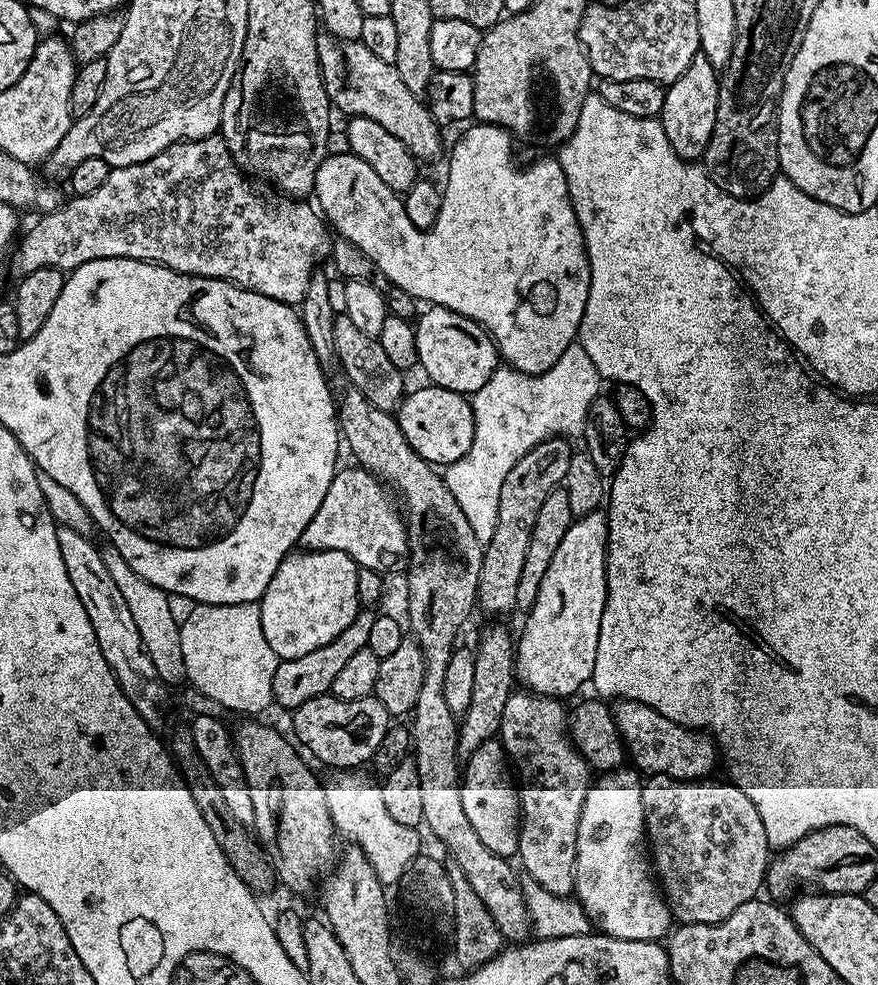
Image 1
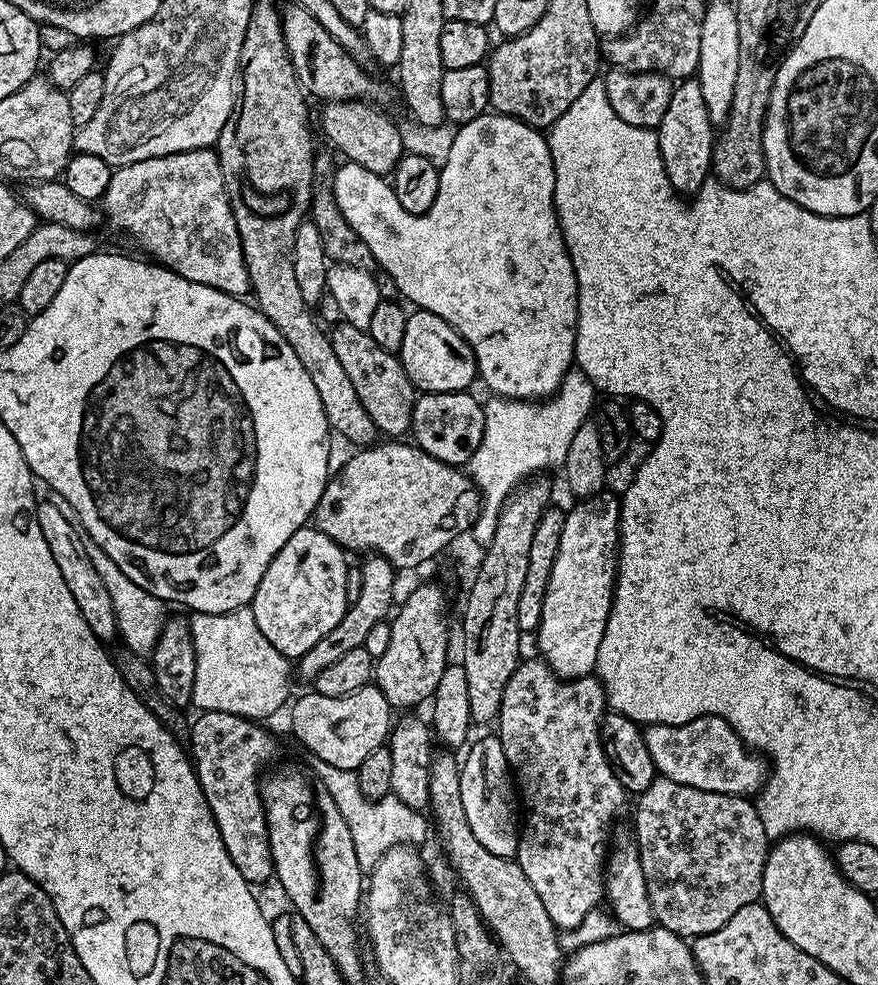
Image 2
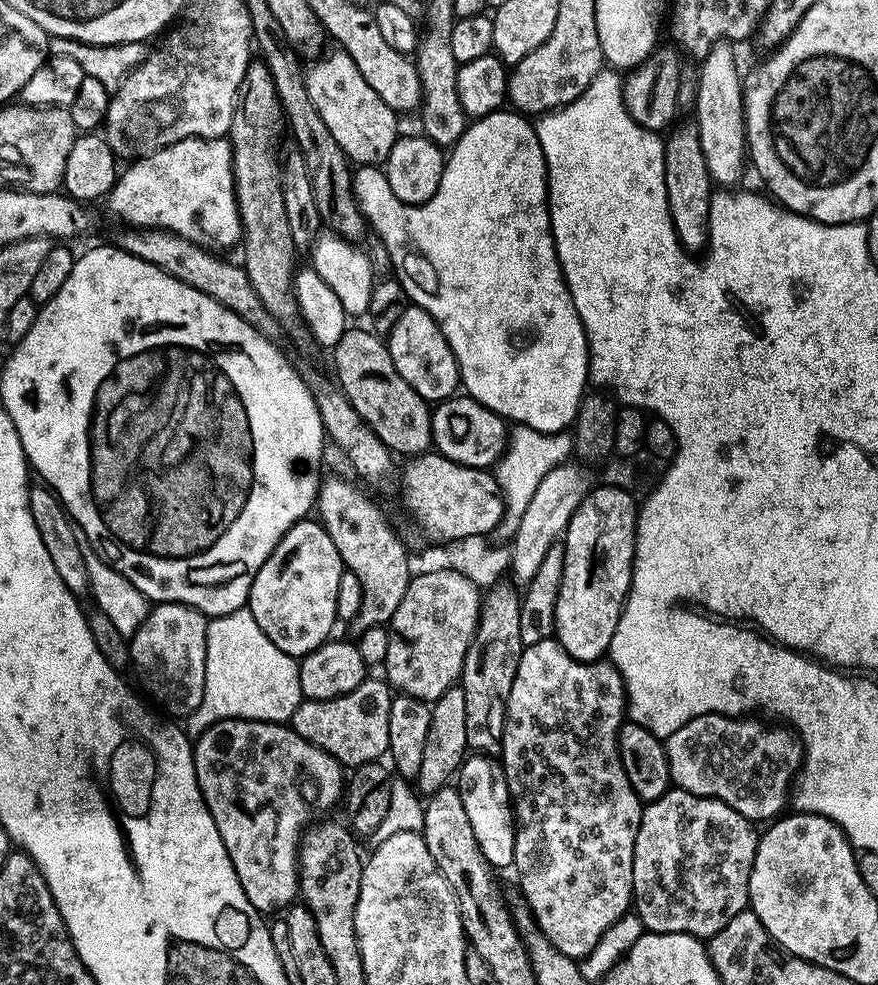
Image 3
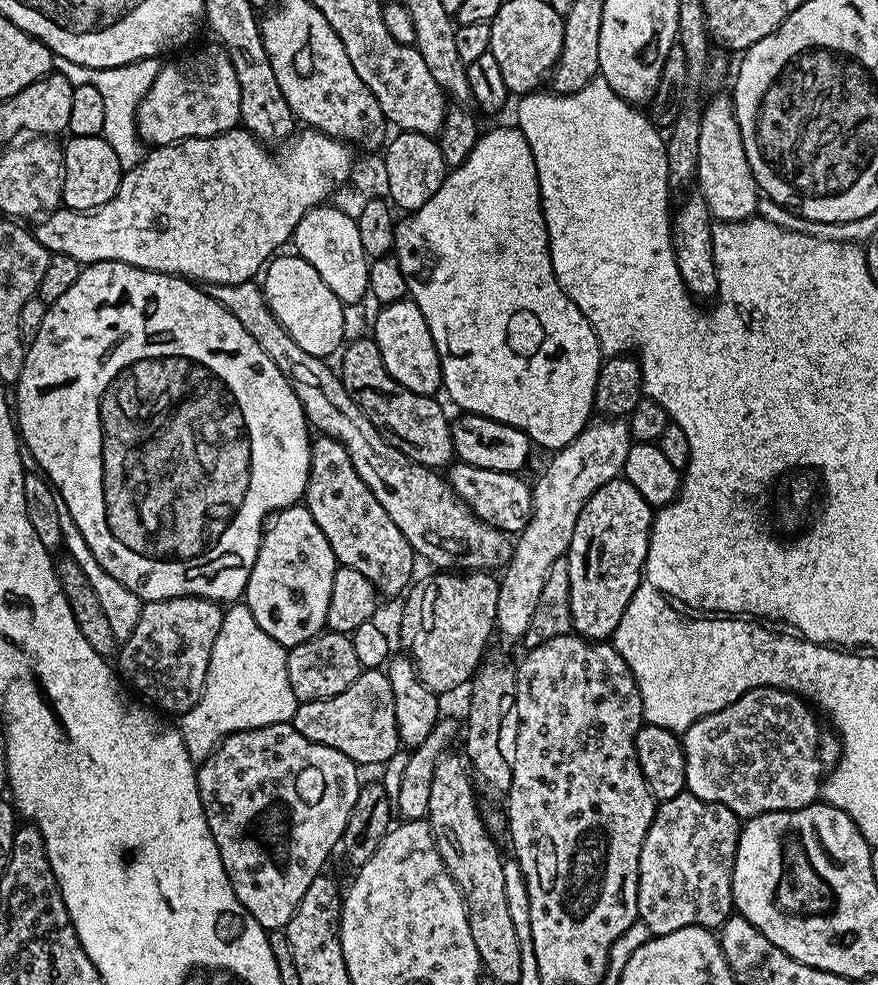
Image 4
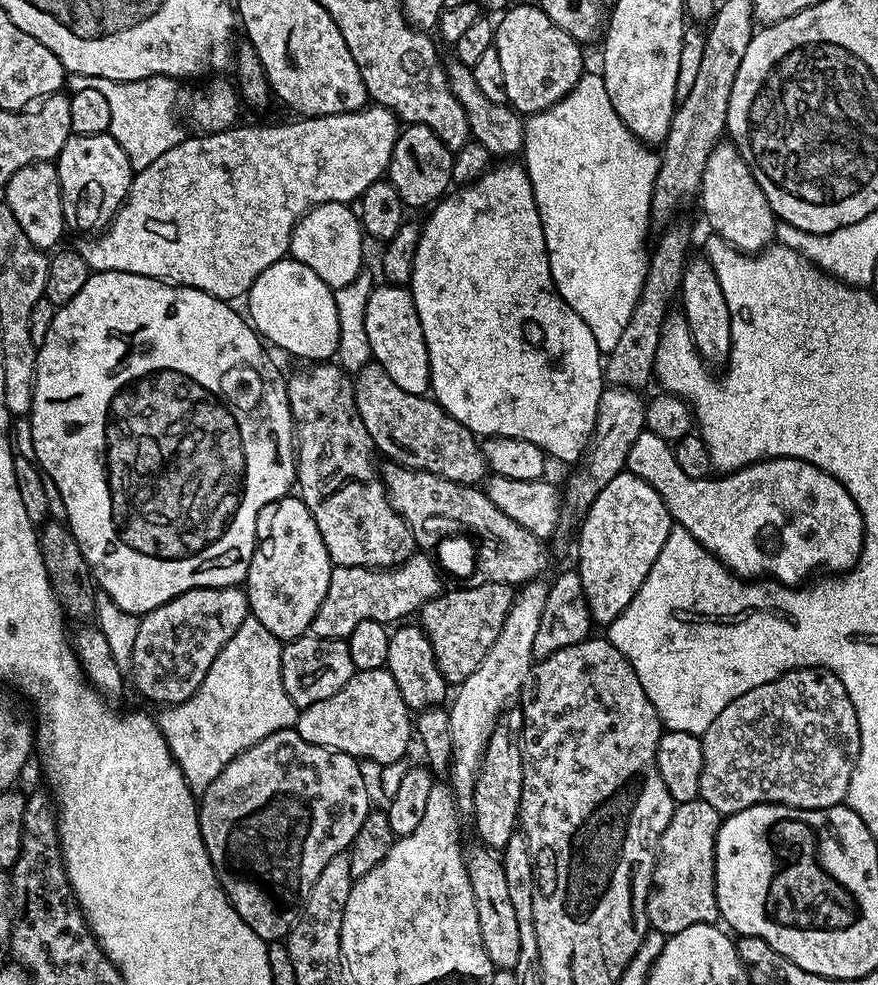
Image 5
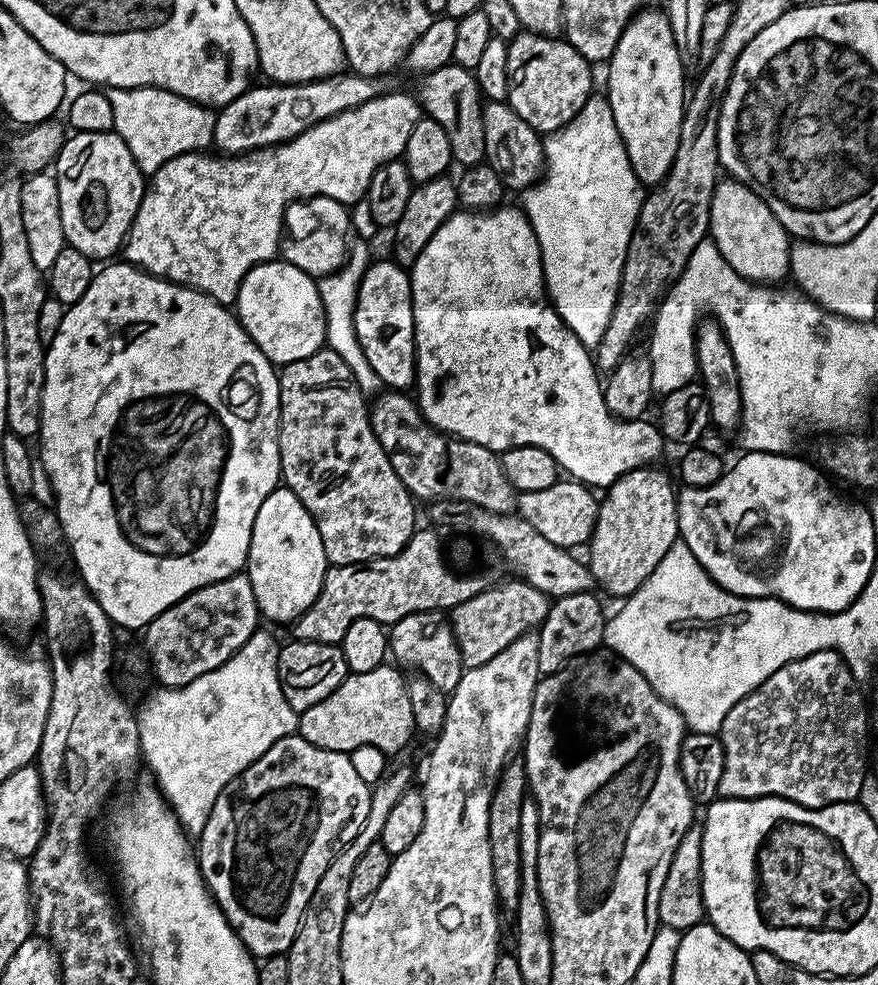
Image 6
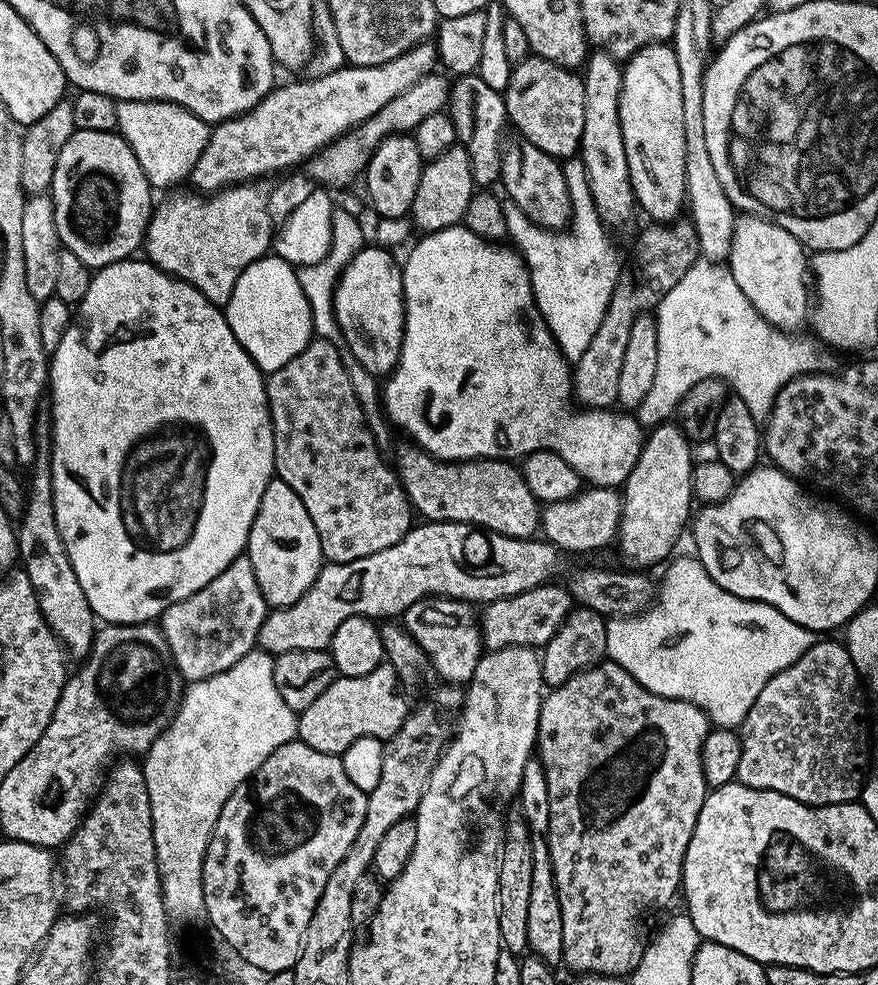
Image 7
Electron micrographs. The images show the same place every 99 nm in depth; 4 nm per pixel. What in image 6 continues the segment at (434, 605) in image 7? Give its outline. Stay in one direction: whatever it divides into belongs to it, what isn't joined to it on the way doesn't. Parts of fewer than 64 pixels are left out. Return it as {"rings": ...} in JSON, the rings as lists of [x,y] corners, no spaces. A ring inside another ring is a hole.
{"rings":[[[443,611],[406,614],[406,618],[402,618],[397,624],[387,629],[387,640],[387,651],[397,665],[405,669],[412,668],[408,670],[425,676],[430,682],[434,682],[434,686],[438,686],[438,690],[446,694],[454,691],[462,674],[466,671],[464,664],[460,661],[460,651],[452,633],[452,625]]]}

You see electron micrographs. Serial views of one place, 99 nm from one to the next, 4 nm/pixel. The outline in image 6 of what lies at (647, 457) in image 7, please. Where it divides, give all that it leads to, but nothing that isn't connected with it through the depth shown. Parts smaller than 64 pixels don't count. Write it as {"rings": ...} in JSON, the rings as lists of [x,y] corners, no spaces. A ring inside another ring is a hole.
{"rings":[[[660,466],[635,468],[618,478],[603,493],[592,538],[586,545],[586,563],[593,581],[612,596],[633,596],[654,574],[654,566],[662,562],[666,550],[678,539],[677,489]]]}

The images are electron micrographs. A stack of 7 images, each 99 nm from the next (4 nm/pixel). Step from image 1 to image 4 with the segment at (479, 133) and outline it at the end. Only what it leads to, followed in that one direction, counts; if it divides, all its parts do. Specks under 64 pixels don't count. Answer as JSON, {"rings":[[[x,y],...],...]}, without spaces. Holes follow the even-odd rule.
{"rings":[[[519,127],[492,128],[483,133],[480,141],[470,152],[470,158],[462,162],[462,166],[451,169],[445,175],[444,185],[417,212],[405,215],[396,225],[396,247],[394,255],[400,264],[402,274],[406,278],[408,296],[419,306],[426,318],[426,326],[430,326],[430,334],[434,338],[434,346],[441,356],[443,391],[460,407],[459,411],[474,416],[485,416],[491,420],[502,422],[506,426],[520,428],[527,434],[533,445],[551,450],[566,447],[574,438],[580,436],[582,429],[588,427],[593,415],[595,402],[595,383],[598,382],[602,353],[600,343],[590,326],[590,322],[578,310],[578,306],[562,290],[558,278],[554,274],[552,255],[548,249],[548,231],[544,221],[544,211],[540,205],[540,187],[538,186],[538,170],[534,166],[534,154],[530,150],[530,142],[520,132]]]}

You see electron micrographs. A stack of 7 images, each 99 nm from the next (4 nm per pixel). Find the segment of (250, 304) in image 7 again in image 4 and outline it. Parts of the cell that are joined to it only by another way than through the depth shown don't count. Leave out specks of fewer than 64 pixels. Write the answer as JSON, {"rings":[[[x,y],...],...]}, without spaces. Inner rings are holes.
{"rings":[[[298,254],[277,255],[263,271],[262,287],[271,312],[292,338],[308,354],[325,359],[341,349],[344,339],[344,305],[326,282],[319,277],[314,266],[310,266]]]}

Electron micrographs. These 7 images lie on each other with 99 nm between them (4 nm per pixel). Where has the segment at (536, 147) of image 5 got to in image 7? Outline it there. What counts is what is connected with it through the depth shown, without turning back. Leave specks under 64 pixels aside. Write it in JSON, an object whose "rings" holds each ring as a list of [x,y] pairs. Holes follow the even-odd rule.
{"rings":[[[568,158],[562,167],[572,203],[572,218],[566,230],[538,227],[522,214],[522,210],[518,210],[518,206],[514,206],[512,200],[505,199],[503,205],[508,236],[528,267],[534,302],[562,354],[569,362],[574,362],[582,358],[586,346],[590,346],[590,338],[594,338],[602,314],[606,314],[606,306],[622,279],[622,273],[616,248],[608,237],[609,229],[600,220],[592,201],[584,161]]]}

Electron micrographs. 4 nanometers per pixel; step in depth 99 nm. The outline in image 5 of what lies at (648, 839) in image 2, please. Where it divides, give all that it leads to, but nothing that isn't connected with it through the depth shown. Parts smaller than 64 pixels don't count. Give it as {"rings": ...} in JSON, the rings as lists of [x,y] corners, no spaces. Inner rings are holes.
{"rings":[[[698,799],[694,802],[686,802],[678,804],[676,810],[670,820],[670,826],[666,828],[660,839],[660,850],[656,854],[656,869],[652,875],[652,889],[648,895],[648,923],[657,932],[661,932],[664,937],[670,937],[678,934],[682,930],[686,930],[686,926],[698,926],[699,924],[716,924],[720,920],[719,900],[716,897],[716,839],[720,830],[720,821],[722,813],[714,810],[714,806],[710,806],[710,802]]]}

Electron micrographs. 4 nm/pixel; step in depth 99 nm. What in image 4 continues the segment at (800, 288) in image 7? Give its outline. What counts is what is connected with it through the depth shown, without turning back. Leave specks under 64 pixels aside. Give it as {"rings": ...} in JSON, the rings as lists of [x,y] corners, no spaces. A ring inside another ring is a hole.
{"rings":[[[731,95],[716,96],[703,105],[698,130],[696,180],[699,195],[704,197],[717,221],[750,220],[757,215],[756,203],[762,200],[762,193],[756,187],[756,175],[750,170],[746,146],[742,146],[742,130],[736,121],[736,106]]]}

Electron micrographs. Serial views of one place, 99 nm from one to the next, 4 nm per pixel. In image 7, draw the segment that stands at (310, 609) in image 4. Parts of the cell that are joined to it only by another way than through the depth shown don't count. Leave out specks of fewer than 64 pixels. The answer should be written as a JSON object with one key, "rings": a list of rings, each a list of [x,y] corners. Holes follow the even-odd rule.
{"rings":[[[273,478],[262,494],[258,514],[250,526],[246,554],[250,558],[250,566],[254,566],[254,578],[258,578],[258,590],[262,590],[262,598],[268,603],[269,609],[285,608],[298,602],[298,598],[302,598],[302,594],[310,590],[314,578],[318,578],[325,563],[322,546],[318,542],[318,530],[314,530],[314,522],[310,522],[310,514],[306,514],[302,498],[298,498],[298,494],[294,494],[294,490],[290,490],[290,486],[286,486],[286,482],[278,478]]]}

